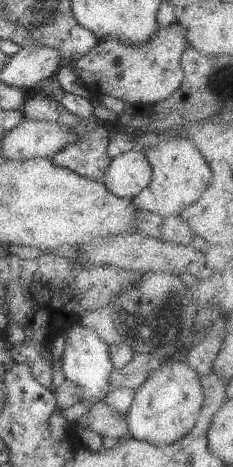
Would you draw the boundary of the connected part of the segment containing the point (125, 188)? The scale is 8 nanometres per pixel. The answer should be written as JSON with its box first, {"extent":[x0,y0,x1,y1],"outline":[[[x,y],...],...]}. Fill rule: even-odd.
{"extent":[102,151,152,199],"outline":[[[143,151],[125,152],[111,159],[102,183],[118,198],[132,199],[152,180],[152,167]]]}

